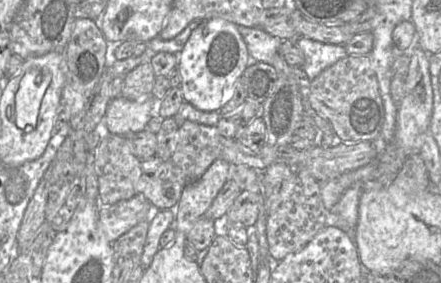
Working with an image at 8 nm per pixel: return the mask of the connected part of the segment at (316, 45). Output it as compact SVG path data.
M297 36L294 43L304 55L302 70L310 80L348 55L344 45L322 43L301 36Z

